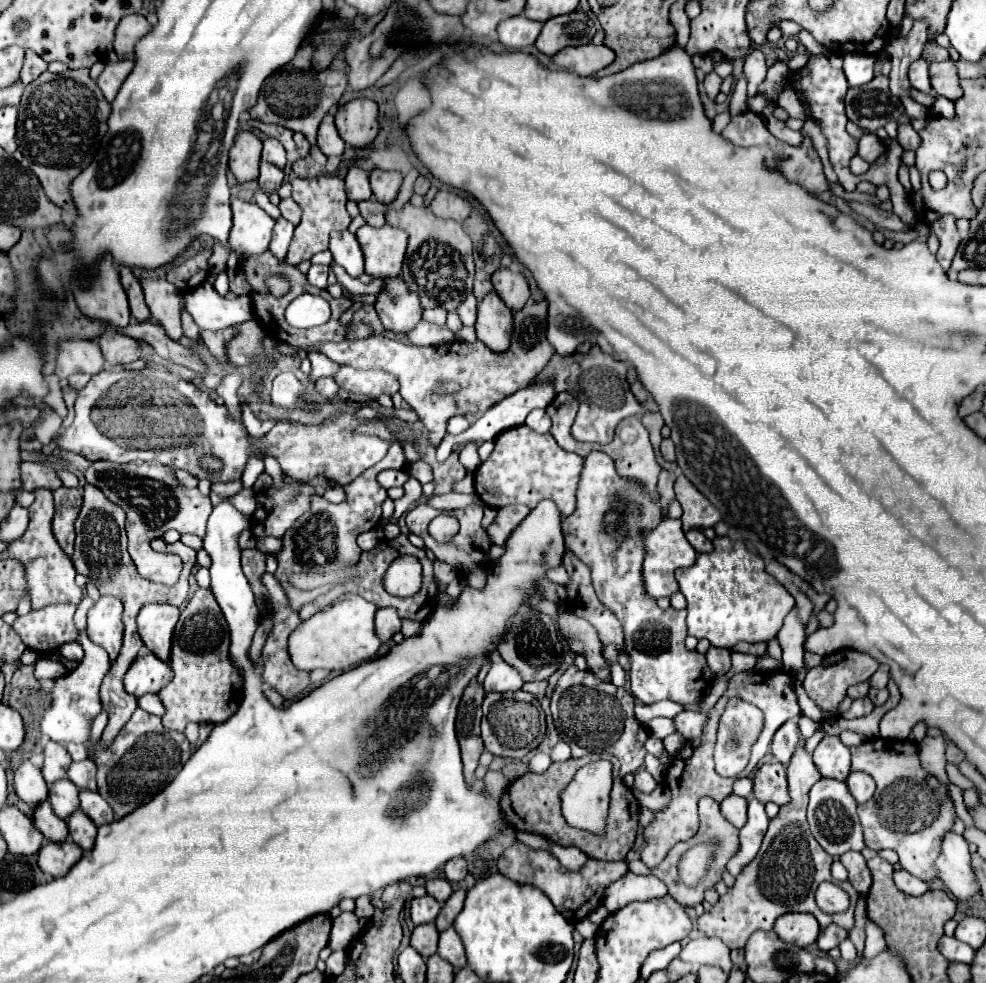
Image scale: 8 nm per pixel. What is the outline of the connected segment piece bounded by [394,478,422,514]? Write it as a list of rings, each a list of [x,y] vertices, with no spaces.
[[[410,478],[404,484],[404,490],[406,490],[406,494],[400,500],[394,502],[396,504],[396,510],[402,512],[402,514],[404,514],[404,510],[408,510],[410,504],[414,504],[416,500],[422,500],[422,484],[416,478]]]

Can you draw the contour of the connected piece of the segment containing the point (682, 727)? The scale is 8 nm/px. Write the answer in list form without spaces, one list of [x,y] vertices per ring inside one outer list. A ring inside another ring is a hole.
[[[680,712],[674,722],[676,722],[676,730],[680,734],[686,736],[686,740],[694,740],[702,734],[702,728],[706,724],[706,716],[700,712]]]

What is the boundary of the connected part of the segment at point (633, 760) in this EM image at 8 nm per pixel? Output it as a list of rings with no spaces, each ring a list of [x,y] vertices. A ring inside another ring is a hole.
[[[570,666],[558,680],[552,692],[552,718],[560,738],[572,748],[572,758],[578,758],[578,748],[606,750],[620,760],[620,774],[636,772],[644,764],[648,730],[634,716],[634,698],[624,688],[616,688],[612,682],[602,682],[592,672],[580,672]]]

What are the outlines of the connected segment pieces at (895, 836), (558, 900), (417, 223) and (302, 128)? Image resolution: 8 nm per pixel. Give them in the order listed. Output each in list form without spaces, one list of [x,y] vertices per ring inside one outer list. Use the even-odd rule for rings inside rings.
[[[872,740],[850,750],[852,770],[862,770],[876,780],[874,796],[858,808],[866,846],[872,850],[894,850],[898,864],[920,880],[936,878],[934,860],[940,850],[940,836],[954,822],[954,808],[946,788],[920,766],[918,748],[910,740]]]
[[[516,840],[510,848],[506,848],[502,852],[502,856],[498,858],[498,872],[518,884],[530,884],[540,888],[556,906],[556,910],[570,922],[576,924],[582,918],[586,918],[590,912],[594,912],[602,900],[604,900],[604,892],[606,888],[616,882],[620,876],[624,876],[628,872],[626,862],[604,862],[604,860],[596,860],[592,856],[586,858],[582,870],[568,870],[564,868],[556,856],[552,856],[548,850],[536,850],[526,846],[524,842]]]
[[[406,204],[402,210],[388,210],[386,222],[388,226],[400,228],[408,234],[408,250],[402,266],[402,278],[406,286],[420,296],[422,308],[440,306],[448,312],[456,310],[472,292],[474,284],[472,242],[462,224],[456,224],[454,220],[436,220],[436,216],[432,216],[428,208],[414,208],[410,204]]]
[[[302,44],[296,52],[294,60],[288,62],[284,68],[276,70],[262,86],[258,104],[250,110],[250,116],[260,122],[272,122],[282,124],[286,128],[296,128],[296,132],[302,132],[308,142],[316,142],[316,132],[326,116],[326,112],[340,100],[340,96],[346,90],[346,64],[340,60],[336,66],[338,70],[326,70],[326,72],[314,72],[310,66],[312,46]]]

